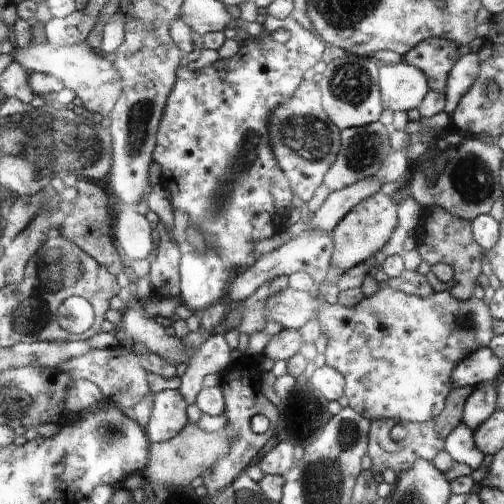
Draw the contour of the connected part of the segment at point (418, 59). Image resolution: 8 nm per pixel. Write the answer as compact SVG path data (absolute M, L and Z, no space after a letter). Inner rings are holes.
M430 38L402 55L401 60L425 74L429 90L445 94L448 74L458 62L454 44L456 42L450 42L448 38Z

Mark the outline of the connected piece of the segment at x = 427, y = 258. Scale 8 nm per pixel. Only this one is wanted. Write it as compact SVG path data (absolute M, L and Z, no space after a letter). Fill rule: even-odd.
M430 206L422 211L421 221L414 236L418 241L416 248L424 262L430 266L443 262L454 270L452 280L447 283L440 281L432 271L428 272L425 276L428 284L435 292L448 291L457 299L467 301L468 296L472 294L472 286L476 284L476 276L480 274L480 256L482 256L482 248L475 240L471 220L452 216L442 206Z

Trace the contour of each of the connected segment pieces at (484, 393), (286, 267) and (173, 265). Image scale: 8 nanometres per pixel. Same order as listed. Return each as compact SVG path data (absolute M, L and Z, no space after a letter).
M484 382L474 387L464 405L462 422L476 430L496 410L497 388L492 388L492 382Z
M309 229L304 230L301 234L288 240L286 244L262 254L260 258L256 259L254 265L237 273L231 288L228 290L228 298L234 302L245 301L262 284L275 281L281 274L290 276L290 274L300 271L310 274L312 280L320 286L328 276L332 246L330 234L322 234L316 230L314 232Z
M160 224L160 232L162 232L162 244L158 248L156 262L152 262L151 281L153 286L156 286L158 294L183 298L181 268L184 252L180 252L180 248L170 240L164 224Z

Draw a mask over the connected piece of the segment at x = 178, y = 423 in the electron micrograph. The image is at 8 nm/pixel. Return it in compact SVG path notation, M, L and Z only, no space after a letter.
M170 389L153 395L153 413L146 427L152 443L169 441L186 430L190 424L188 406L180 389Z

